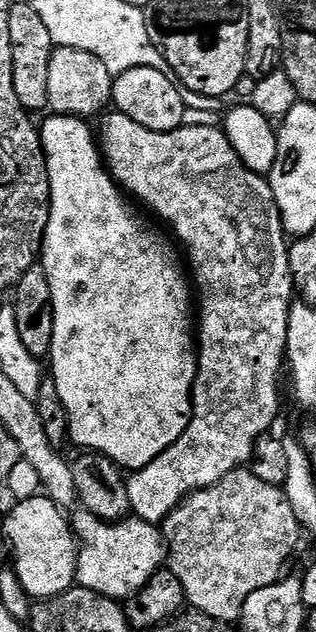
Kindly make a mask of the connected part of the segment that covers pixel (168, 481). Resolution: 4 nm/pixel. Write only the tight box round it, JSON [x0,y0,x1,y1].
[99,111,296,524]

